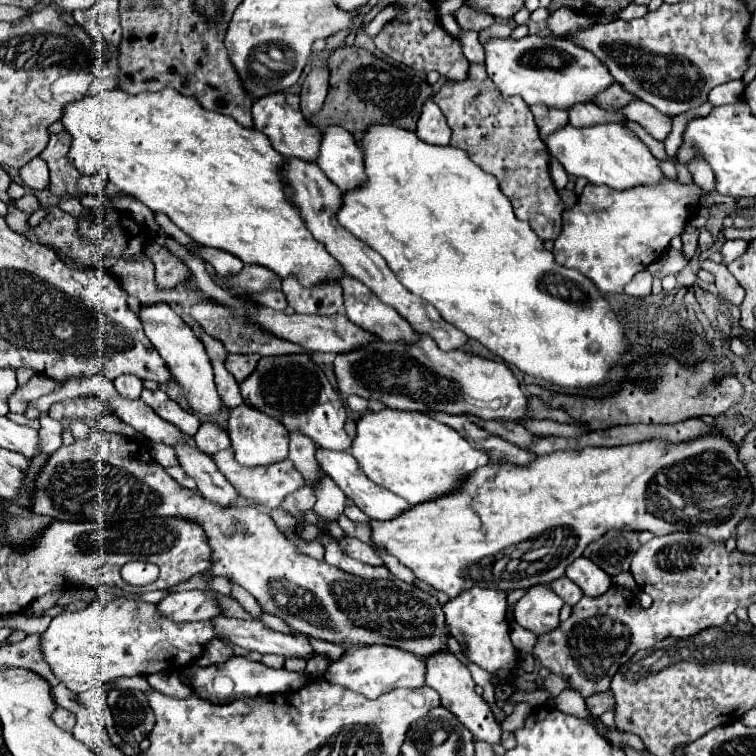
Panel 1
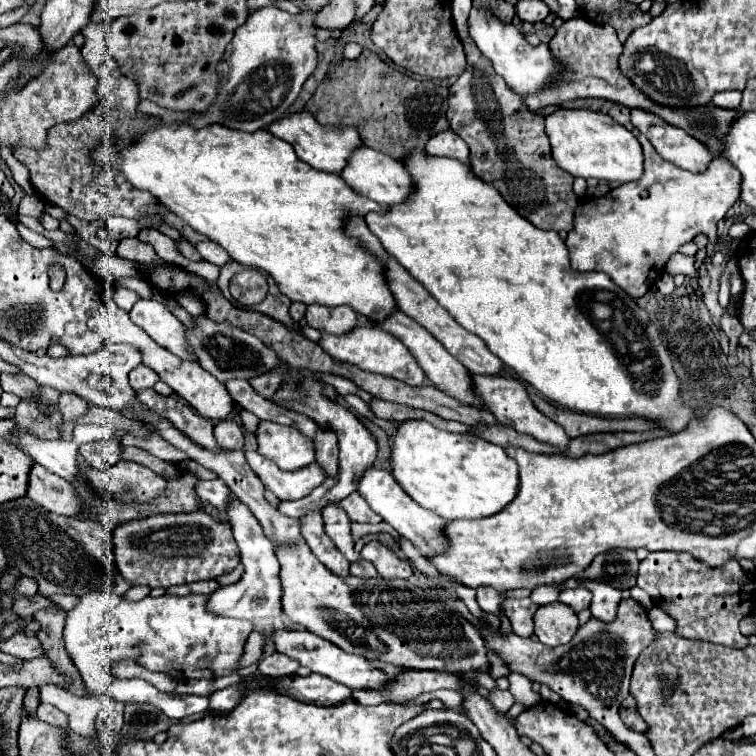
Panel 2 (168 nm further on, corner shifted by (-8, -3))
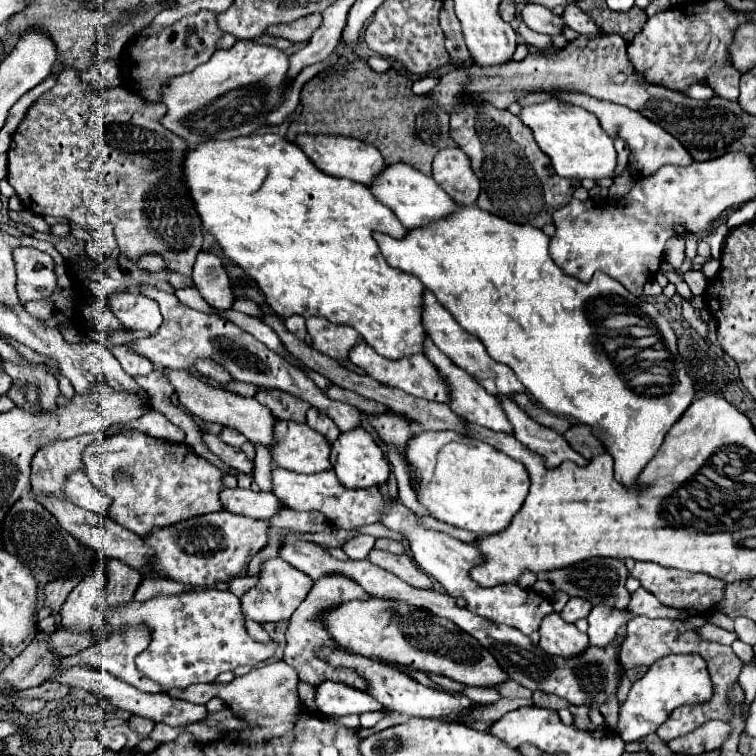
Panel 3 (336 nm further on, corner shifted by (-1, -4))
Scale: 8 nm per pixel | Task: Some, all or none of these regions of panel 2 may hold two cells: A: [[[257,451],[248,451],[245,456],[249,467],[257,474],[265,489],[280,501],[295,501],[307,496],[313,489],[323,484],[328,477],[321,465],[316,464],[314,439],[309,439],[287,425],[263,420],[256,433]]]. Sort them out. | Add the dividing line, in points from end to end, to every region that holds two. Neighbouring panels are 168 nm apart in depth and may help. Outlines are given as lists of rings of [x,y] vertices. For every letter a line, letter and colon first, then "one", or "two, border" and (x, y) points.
A: two, border (256, 451), (279, 467), (287, 470), (298, 469), (309, 463), (315, 463)

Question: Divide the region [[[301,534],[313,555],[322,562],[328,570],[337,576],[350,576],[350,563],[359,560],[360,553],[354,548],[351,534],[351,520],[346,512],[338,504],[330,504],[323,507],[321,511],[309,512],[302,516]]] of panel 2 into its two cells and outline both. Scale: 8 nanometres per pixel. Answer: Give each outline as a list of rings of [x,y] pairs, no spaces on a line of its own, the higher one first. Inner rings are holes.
[[[330,504],[320,511],[324,522],[326,535],[337,545],[338,551],[349,560],[350,563],[359,560],[360,553],[354,548],[351,534],[351,520],[346,512],[338,504]]]
[[[320,511],[302,516],[301,534],[313,555],[337,576],[350,576],[350,562],[338,551],[337,545],[326,535]]]

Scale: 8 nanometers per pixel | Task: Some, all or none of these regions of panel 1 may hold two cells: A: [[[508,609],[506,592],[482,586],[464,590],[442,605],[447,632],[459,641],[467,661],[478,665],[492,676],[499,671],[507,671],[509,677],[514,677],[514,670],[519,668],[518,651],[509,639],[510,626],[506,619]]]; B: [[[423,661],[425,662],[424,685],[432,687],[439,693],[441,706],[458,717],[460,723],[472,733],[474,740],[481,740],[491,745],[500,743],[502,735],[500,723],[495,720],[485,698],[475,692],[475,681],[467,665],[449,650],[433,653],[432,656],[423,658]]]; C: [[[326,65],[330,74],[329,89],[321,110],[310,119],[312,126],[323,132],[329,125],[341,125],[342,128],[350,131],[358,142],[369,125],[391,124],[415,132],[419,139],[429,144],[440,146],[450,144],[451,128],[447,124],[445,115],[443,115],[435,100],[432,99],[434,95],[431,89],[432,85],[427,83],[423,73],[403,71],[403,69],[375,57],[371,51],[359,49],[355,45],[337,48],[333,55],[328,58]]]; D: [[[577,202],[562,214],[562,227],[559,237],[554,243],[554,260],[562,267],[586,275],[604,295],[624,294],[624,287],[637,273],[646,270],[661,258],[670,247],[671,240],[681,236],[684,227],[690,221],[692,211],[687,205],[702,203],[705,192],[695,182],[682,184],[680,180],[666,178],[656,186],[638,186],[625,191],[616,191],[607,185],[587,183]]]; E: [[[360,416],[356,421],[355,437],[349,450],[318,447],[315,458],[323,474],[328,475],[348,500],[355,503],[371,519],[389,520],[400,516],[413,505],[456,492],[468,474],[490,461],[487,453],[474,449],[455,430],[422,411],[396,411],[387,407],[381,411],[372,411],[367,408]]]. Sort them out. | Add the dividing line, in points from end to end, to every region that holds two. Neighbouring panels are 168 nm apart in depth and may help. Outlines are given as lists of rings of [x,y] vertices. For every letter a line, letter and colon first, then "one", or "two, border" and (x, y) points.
A: one
B: one
C: two, border (431, 98), (421, 106), (414, 131)
D: one
E: two, border (349, 450), (348, 452), (356, 460), (358, 467), (371, 480), (401, 496), (411, 505)

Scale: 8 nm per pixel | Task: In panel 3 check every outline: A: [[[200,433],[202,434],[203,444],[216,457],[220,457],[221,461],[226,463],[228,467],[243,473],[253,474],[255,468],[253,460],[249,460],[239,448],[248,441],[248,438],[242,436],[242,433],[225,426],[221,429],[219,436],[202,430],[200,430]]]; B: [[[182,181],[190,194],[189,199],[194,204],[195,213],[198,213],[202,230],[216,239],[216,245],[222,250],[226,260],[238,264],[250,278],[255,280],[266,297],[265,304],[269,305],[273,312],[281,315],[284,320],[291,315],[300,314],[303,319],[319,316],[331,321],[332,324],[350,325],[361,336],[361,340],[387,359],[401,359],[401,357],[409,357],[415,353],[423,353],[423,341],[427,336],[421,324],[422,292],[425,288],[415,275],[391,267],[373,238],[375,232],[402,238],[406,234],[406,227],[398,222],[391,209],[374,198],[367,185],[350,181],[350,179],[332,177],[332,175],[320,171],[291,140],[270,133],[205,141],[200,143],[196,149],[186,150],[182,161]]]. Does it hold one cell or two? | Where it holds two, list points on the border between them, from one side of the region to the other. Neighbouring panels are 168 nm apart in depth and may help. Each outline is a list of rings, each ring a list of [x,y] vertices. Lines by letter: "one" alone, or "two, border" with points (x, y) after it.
A: two, border (219, 436), (224, 442), (238, 448)
B: one

